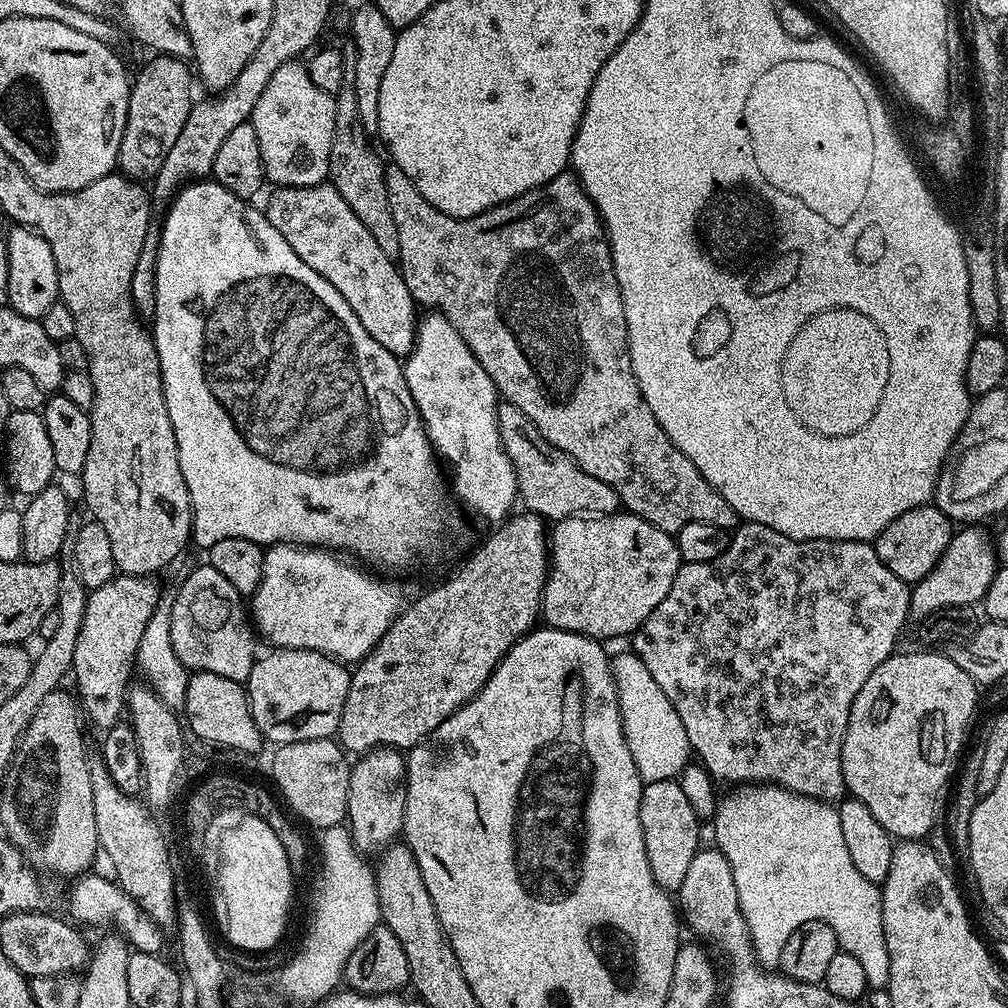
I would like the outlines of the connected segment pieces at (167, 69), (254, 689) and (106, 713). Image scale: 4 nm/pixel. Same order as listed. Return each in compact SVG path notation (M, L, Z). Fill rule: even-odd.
M159 54L151 57L153 60L141 70L140 73L135 73L134 79L131 81L128 90L128 113L126 114L126 130L122 130L122 146L118 150L118 158L116 159L119 171L127 176L129 180L137 182L148 182L156 177L158 170L162 166L162 162L166 162L166 154L170 154L170 146L174 146L174 141L177 140L178 134L182 131L182 125L186 123L186 118L190 114L194 103L194 95L192 96L192 76L194 80L194 72L191 67L188 68L183 59L179 56L161 56Z
M272 648L265 656L263 653L246 681L248 705L261 737L272 746L335 737L351 681L349 669L341 661L321 652Z
M117 574L112 577L106 586L98 586L88 592L86 602L86 614L82 618L82 630L78 630L78 642L74 646L74 662L72 672L76 676L76 688L78 704L83 715L99 730L107 730L121 723L122 713L126 708L126 697L130 687L128 678L137 663L136 652L139 650L139 642L142 640L143 631L151 620L151 615L158 606L161 585L155 584L155 579L147 576L129 576Z

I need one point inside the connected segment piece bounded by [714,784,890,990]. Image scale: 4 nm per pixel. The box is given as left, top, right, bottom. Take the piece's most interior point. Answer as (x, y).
(790, 863)

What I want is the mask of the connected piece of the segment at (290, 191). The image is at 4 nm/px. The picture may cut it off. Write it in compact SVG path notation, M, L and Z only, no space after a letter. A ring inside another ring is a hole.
M332 183L297 188L277 187L275 191L268 200L268 208L266 207L270 226L274 226L274 230L278 230L282 238L286 238L286 242L290 242L290 250L294 250L294 254L298 254L298 258L302 258L302 262L306 262L310 270L322 274L322 278L326 278L326 282L330 282L330 286L334 286L334 290L338 290L338 294L342 294L342 298L350 302L350 310L358 314L358 322L366 326L366 334L370 334L374 342L386 346L386 350L390 350L390 354L397 358L407 357L416 344L418 305L406 286L397 261L382 254L382 249L378 247L378 242L374 242L370 230L366 230L358 214L354 214L354 210Z

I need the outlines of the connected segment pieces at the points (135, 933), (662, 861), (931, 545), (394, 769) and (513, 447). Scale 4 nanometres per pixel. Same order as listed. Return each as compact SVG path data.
M92 875L77 876L71 881L72 889L68 892L69 914L67 913L67 915L77 925L89 924L92 928L111 930L115 935L124 937L137 952L161 955L165 951L163 949L165 933L162 929L148 917L148 913L137 906L134 898L130 898L130 894L126 894L120 889L115 879L108 877L107 880L104 876Z
M659 780L645 783L640 803L640 817L642 818L642 834L646 842L646 858L650 858L650 870L654 878L663 888L678 890L682 886L682 878L686 878L686 869L695 858L700 844L701 821L696 819L694 810L686 794L682 794L682 786L676 780Z
M926 503L894 518L894 522L890 522L890 526L886 526L886 530L882 530L876 537L874 547L878 558L882 558L882 562L890 566L894 574L898 574L898 578L911 586L926 578L930 570L934 570L938 558L942 558L946 546L950 546L953 531L953 521L949 520L946 513L931 503Z
M371 748L351 765L348 795L347 827L352 843L361 854L379 853L404 831L406 794L408 793L408 762L398 748Z
M504 402L497 407L496 413L502 446L514 466L516 491L522 504L524 500L523 507L527 511L544 517L545 521L555 522L585 514L606 516L621 507L614 489L606 486L606 482L598 482L594 474L583 472L570 454L546 442L546 438L542 438L542 430L538 430L538 426L518 410L518 406Z

